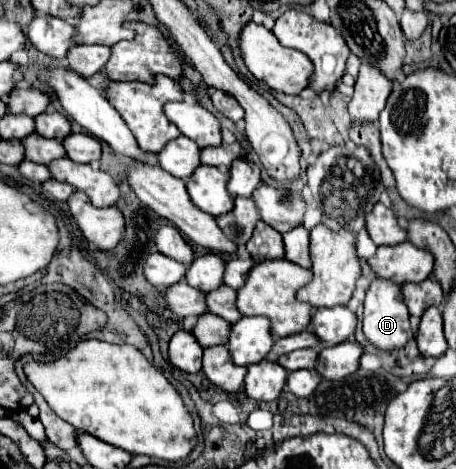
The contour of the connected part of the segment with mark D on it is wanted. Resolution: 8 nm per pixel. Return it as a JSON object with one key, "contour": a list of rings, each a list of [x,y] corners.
{"contour":[[[375,278],[365,296],[365,312],[363,312],[363,334],[377,350],[399,350],[411,338],[413,330],[409,324],[409,312],[405,302],[401,302],[401,288],[393,282]]]}

